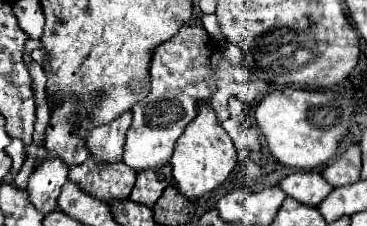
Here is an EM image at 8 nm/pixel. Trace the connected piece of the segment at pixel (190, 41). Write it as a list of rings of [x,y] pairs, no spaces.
[[[181,26],[177,36],[157,48],[151,60],[151,92],[131,110],[133,122],[127,130],[123,162],[137,174],[157,170],[169,162],[177,138],[197,116],[203,102],[215,110],[219,122],[225,122],[229,118],[229,98],[235,96],[243,104],[255,106],[267,90],[269,84],[251,74],[247,66],[229,64],[203,26]]]

